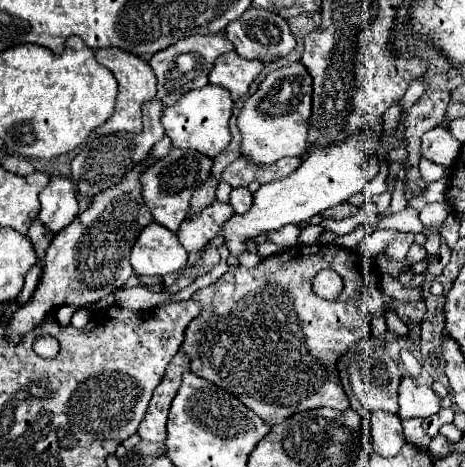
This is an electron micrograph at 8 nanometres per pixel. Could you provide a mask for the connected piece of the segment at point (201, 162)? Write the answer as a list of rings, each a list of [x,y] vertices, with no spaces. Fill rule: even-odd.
[[[170,148],[166,158],[148,166],[140,174],[140,184],[142,184],[142,198],[152,218],[158,224],[166,226],[168,230],[178,232],[182,220],[188,216],[192,192],[210,178],[210,170],[212,170],[212,160],[208,156],[196,150],[180,150],[180,148]]]

